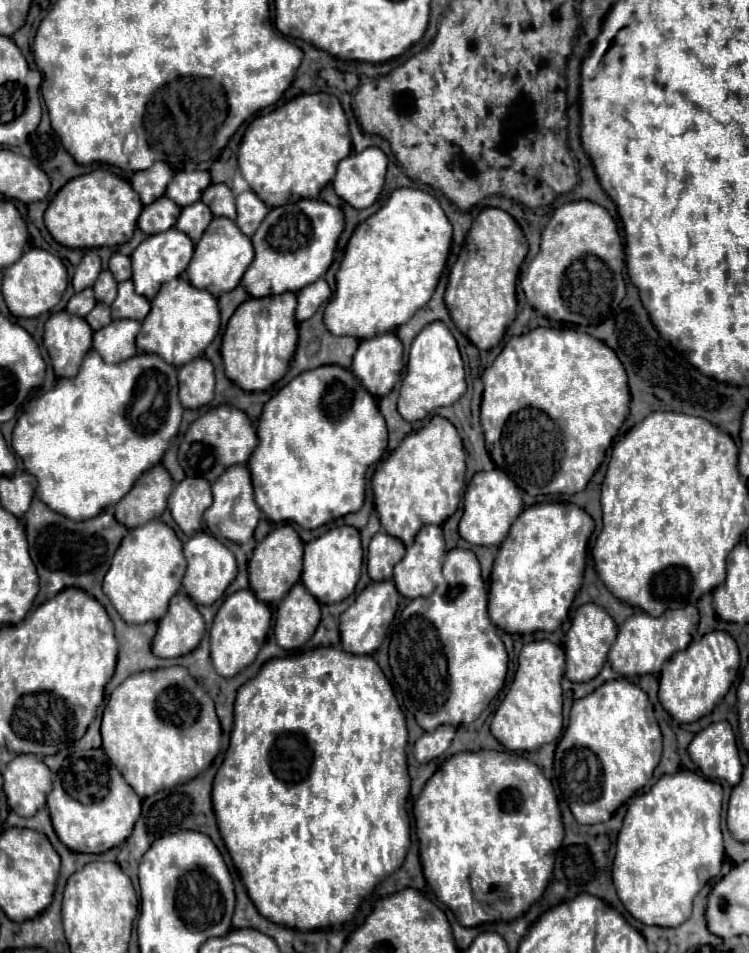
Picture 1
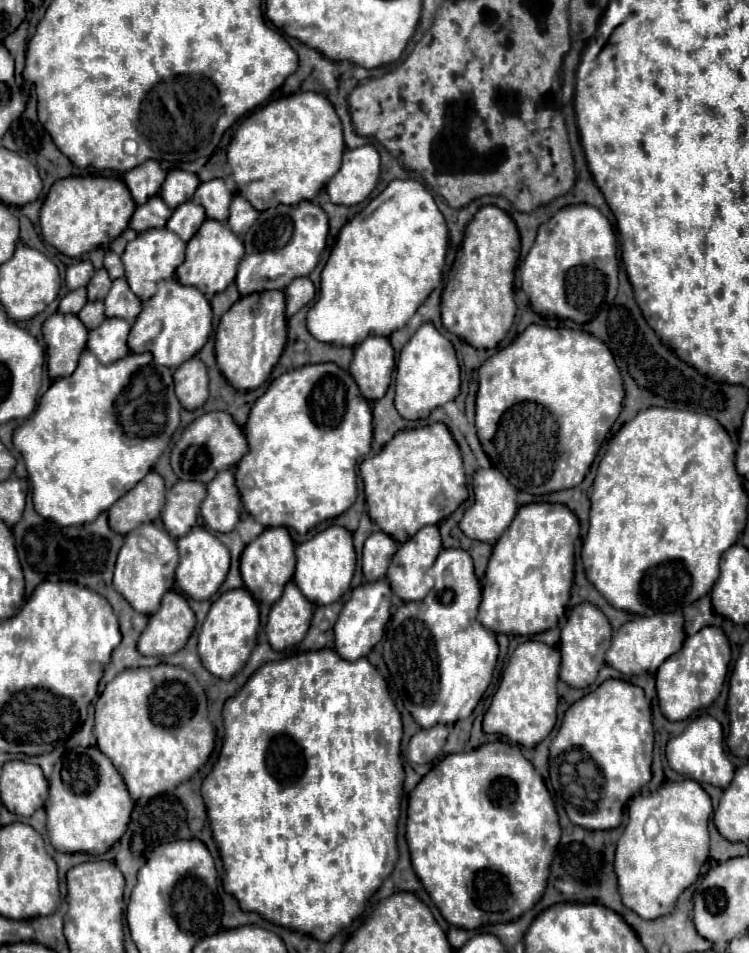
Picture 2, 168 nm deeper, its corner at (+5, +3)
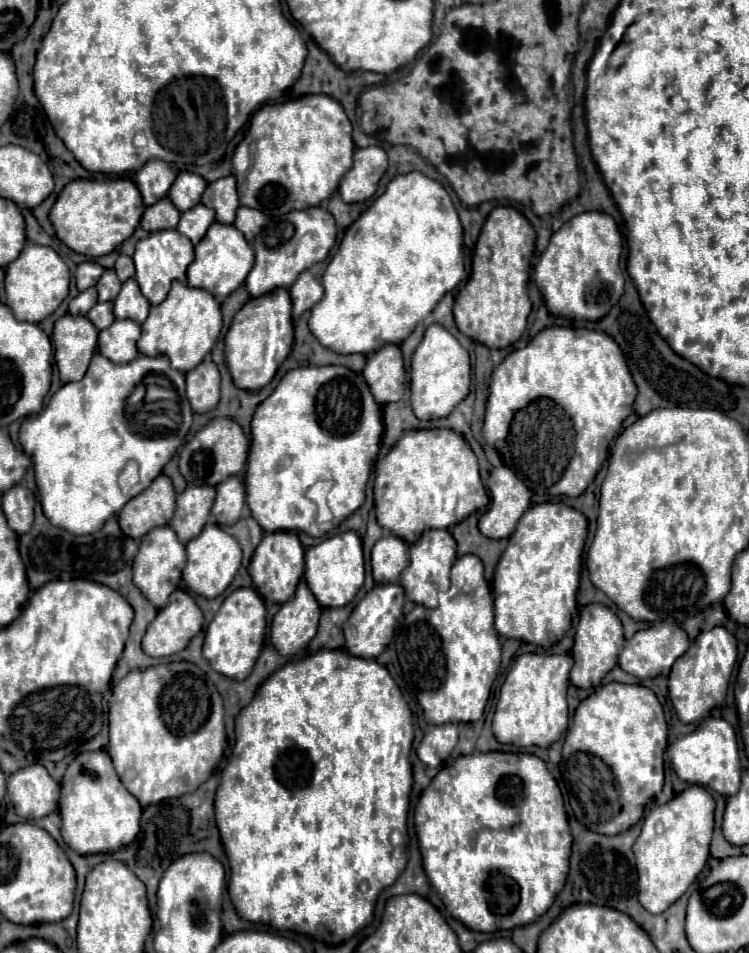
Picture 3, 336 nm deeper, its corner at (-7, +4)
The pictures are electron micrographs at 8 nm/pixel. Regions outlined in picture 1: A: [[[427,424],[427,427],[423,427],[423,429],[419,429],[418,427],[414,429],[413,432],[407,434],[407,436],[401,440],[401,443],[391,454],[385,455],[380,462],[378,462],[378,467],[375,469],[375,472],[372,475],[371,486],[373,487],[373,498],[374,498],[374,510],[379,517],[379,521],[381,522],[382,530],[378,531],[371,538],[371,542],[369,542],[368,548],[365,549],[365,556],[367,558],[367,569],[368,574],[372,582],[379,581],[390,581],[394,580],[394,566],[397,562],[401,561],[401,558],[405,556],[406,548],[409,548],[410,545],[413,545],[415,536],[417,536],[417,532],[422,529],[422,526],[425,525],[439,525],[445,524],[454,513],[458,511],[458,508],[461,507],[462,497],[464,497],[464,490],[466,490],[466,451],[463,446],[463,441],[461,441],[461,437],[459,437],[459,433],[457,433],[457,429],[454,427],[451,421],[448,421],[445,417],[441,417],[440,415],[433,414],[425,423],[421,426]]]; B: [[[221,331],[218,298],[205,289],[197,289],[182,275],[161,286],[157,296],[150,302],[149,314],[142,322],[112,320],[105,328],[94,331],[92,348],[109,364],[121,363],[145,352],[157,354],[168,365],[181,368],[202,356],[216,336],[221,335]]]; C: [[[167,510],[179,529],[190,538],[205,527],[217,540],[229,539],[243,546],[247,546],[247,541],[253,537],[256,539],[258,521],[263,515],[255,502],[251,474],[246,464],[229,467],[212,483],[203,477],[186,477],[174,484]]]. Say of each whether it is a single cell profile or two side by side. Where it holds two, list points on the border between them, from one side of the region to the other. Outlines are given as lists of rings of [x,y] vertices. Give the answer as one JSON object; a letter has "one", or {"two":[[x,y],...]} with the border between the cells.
{"A":{"two":[[382,530],[395,536],[406,547]]},"B":{"two":[[141,322],[135,337],[135,346],[139,352]]},"C":{"two":[[211,483],[212,502],[203,512],[202,524],[204,526]]}}

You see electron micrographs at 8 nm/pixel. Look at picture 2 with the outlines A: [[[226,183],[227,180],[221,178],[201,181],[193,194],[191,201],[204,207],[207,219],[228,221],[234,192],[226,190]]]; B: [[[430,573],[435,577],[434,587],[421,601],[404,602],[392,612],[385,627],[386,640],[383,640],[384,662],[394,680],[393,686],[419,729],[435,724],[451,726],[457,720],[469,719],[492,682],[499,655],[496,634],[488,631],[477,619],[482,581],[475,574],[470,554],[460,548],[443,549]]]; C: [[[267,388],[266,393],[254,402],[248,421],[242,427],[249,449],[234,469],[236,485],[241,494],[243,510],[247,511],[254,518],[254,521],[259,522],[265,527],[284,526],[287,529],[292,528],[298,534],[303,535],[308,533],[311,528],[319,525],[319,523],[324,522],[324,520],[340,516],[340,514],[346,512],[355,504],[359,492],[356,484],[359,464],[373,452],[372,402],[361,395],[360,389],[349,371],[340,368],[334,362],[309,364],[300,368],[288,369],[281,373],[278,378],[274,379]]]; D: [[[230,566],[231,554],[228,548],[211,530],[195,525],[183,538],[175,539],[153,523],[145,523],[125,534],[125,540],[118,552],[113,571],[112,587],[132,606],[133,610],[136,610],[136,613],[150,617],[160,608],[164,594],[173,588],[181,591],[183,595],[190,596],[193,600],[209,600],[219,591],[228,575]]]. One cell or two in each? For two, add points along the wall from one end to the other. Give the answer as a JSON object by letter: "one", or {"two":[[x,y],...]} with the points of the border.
{"A":"one","B":"one","C":"one","D":{"two":[[175,539],[179,556],[174,572],[174,584],[176,587]]}}

